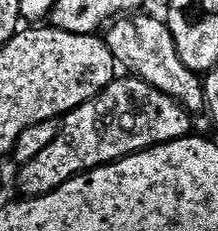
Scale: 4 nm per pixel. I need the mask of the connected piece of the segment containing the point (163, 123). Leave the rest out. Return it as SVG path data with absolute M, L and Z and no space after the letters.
M116 75L115 79L108 82L96 96L91 96L85 102L63 113L61 123L55 129L53 142L49 142L49 146L43 147L37 155L29 158L29 162L18 165L19 188L23 191L20 193L24 197L40 196L61 186L61 182L73 178L78 172L87 172L102 164L112 164L114 160L152 148L154 144L164 144L186 136L192 131L190 119L192 120L192 117L182 104L169 98L169 94L149 86L149 82L145 82L140 76Z

